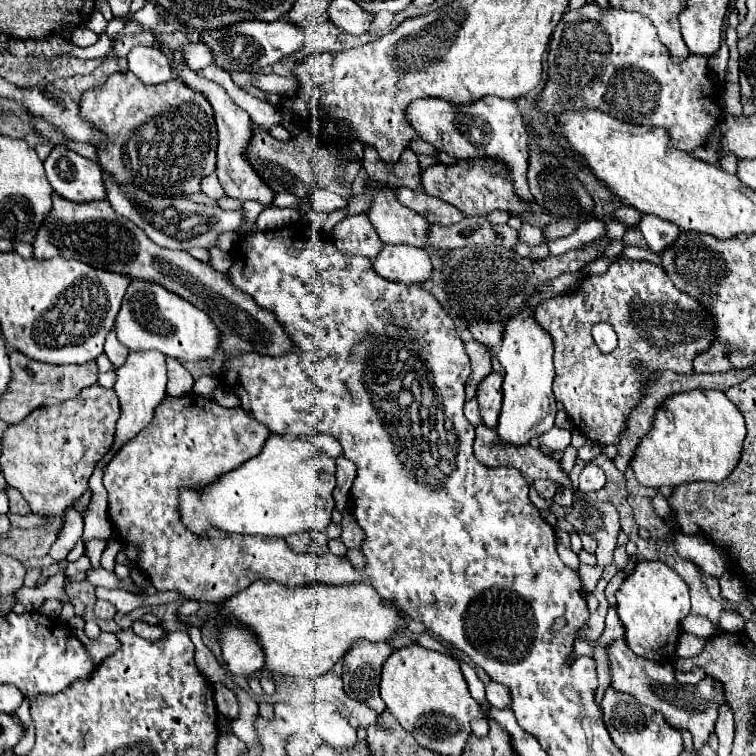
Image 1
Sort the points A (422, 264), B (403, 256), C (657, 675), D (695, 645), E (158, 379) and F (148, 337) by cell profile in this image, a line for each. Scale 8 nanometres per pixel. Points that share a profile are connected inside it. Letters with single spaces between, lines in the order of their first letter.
A B
C
D
E
F

